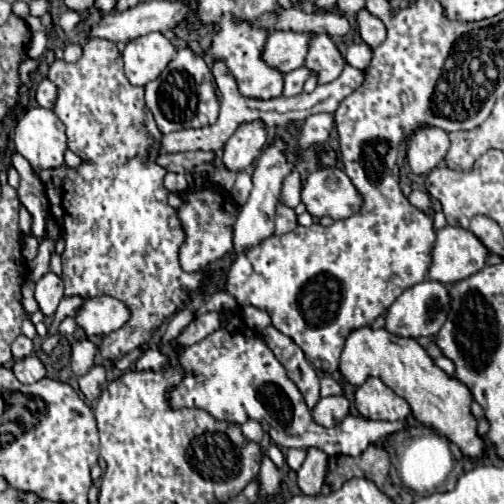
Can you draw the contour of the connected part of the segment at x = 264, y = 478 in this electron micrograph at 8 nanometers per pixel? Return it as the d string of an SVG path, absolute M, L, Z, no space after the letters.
M264 457L260 463L260 477L258 479L260 479L260 497L262 499L268 499L280 491L282 475L280 475L278 467L268 457Z

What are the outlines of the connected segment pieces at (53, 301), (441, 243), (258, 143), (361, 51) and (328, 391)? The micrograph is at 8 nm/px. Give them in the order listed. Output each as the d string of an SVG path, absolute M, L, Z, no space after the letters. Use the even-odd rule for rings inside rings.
M48 271L38 283L36 283L36 301L40 305L40 311L44 315L54 315L60 299L62 299L62 291L64 291L64 285L62 285L62 279Z
M446 225L438 231L428 275L434 281L450 285L484 269L488 257L490 251L472 231Z
M260 121L242 123L224 145L222 161L230 171L248 169L266 145L266 125Z
M354 43L348 47L348 53L350 55L350 65L352 67L358 67L358 69L366 69L370 59L372 59L372 49L366 45L366 43Z
M330 375L322 377L320 379L320 395L322 397L328 397L328 395L340 395L342 393L342 387L338 381L334 381Z

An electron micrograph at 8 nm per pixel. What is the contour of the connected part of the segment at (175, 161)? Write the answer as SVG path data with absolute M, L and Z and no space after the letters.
M186 151L186 153L172 153L172 155L158 155L156 163L166 171L174 173L190 173L194 167L202 163L214 163L216 155L212 151Z

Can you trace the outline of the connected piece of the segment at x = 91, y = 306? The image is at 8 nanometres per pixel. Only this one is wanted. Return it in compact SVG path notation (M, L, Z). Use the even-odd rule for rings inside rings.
M94 297L86 299L74 315L78 327L84 329L88 337L102 337L120 329L130 317L128 307L114 297Z

